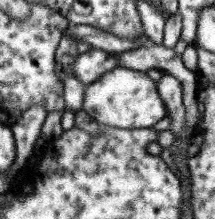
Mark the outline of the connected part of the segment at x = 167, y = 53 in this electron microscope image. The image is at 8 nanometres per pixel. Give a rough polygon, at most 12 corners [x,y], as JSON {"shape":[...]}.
{"shape":[[160,45],[117,53],[117,66],[156,69],[183,85],[185,125],[196,130],[196,73]]}

